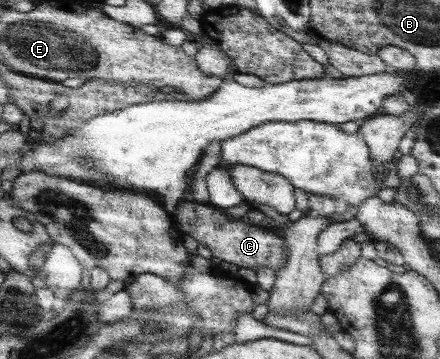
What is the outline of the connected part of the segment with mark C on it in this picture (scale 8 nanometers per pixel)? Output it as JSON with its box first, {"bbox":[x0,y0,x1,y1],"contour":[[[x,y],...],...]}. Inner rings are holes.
{"bbox":[175,199,288,270],"contour":[[[182,199],[179,201],[175,217],[179,228],[186,231],[185,234],[195,238],[195,242],[205,244],[215,258],[225,262],[231,262],[241,268],[259,270],[259,268],[271,268],[279,270],[288,261],[281,238],[270,231],[266,231],[262,225],[256,226],[250,221],[241,218],[230,218],[225,211],[215,206],[207,208],[207,204]]]}

